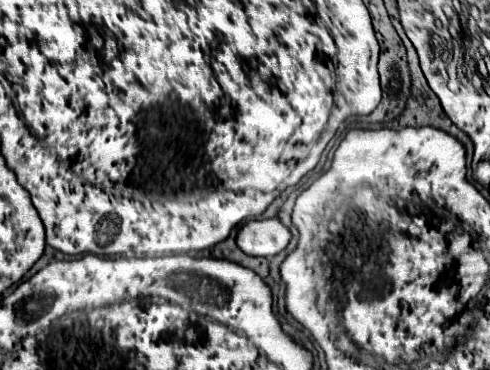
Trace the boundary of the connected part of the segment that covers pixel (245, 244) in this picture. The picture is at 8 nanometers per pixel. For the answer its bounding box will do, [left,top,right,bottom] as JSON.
[236,218,290,256]

